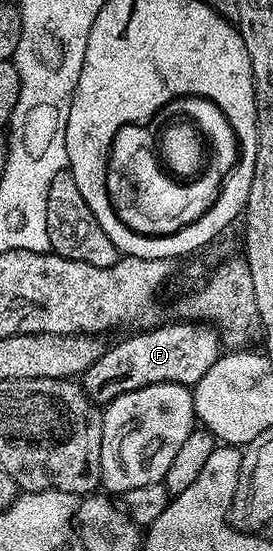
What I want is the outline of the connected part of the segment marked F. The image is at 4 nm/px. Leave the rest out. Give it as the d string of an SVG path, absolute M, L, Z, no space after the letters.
M187 319L177 320L177 325L157 324L151 329L133 332L133 337L120 341L117 345L109 344L104 353L90 368L82 374L84 394L101 407L107 407L118 395L126 395L126 391L138 391L142 387L150 387L154 383L178 383L189 387L198 383L216 360L222 355L220 334L207 323L193 323Z

